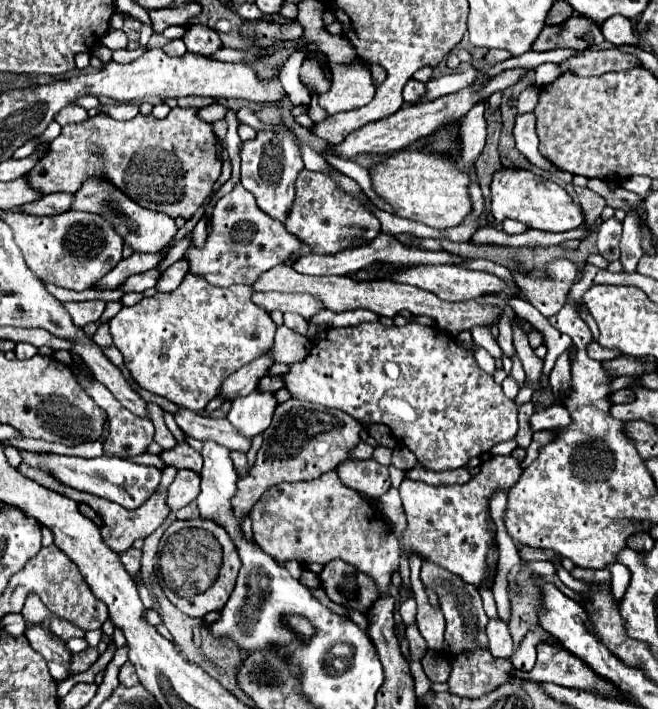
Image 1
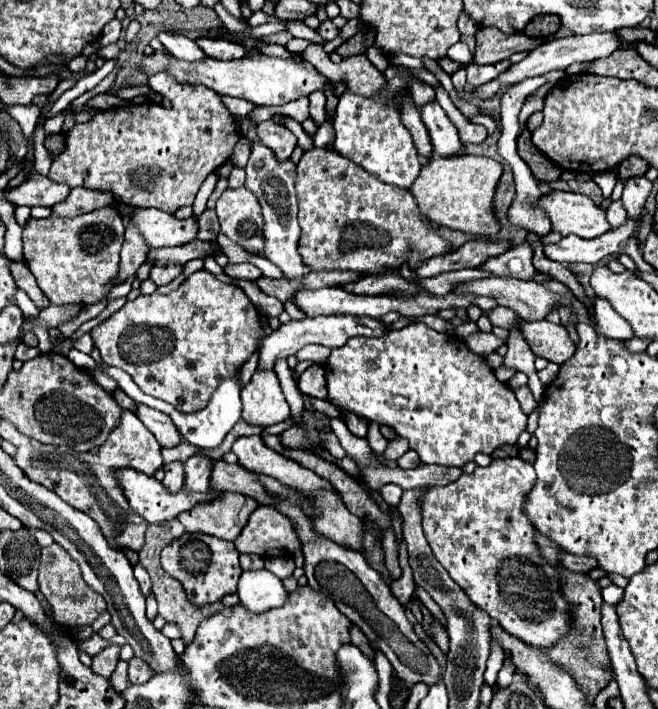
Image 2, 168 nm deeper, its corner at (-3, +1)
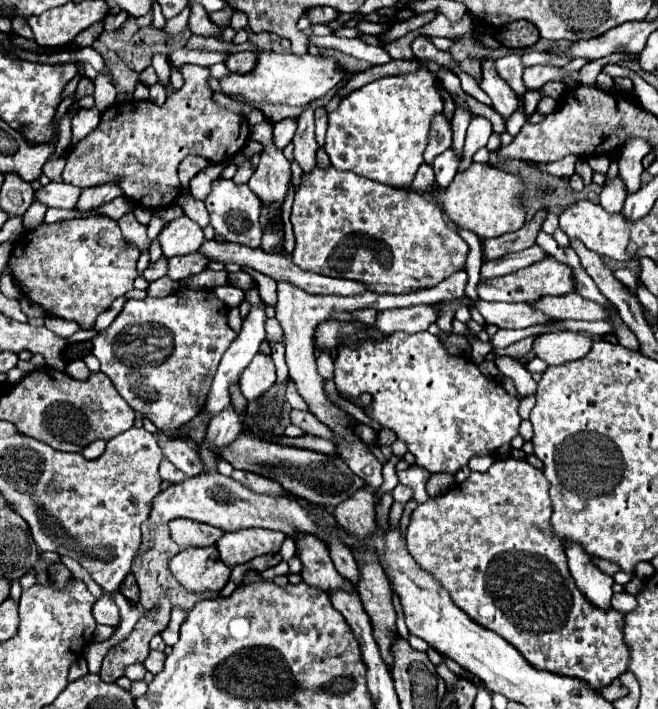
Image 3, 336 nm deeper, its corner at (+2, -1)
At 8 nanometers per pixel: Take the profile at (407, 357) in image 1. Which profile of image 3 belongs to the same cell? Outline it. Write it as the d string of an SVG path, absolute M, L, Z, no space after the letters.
M429 331L415 335L395 333L387 335L383 341L359 341L357 347L339 347L333 381L337 391L349 399L369 393L371 403L369 407L363 407L367 417L381 427L395 431L397 439L405 441L409 453L417 457L417 465L429 473L457 473L471 457L493 455L519 433L519 399L509 395L499 381L485 377L469 357L449 355L445 345Z

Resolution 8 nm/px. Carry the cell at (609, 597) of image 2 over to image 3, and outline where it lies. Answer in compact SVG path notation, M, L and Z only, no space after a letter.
M621 591L621 593L615 593L615 595L613 595L611 605L613 605L613 609L617 609L619 613L627 613L627 611L633 611L633 609L637 607L637 601L635 601L635 597L633 597L631 593Z

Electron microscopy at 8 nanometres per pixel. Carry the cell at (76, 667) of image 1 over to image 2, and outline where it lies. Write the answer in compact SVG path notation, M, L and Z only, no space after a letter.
M116 645L106 647L102 653L92 657L92 671L96 671L98 675L110 679L110 675L114 673L118 661L120 661L120 647L116 647Z

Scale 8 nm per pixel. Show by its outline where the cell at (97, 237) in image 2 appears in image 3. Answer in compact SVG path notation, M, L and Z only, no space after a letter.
M91 213L53 225L41 223L37 229L27 231L15 243L9 267L27 299L43 305L47 315L77 321L81 327L93 329L97 315L133 289L137 259L139 251L123 239L117 221Z

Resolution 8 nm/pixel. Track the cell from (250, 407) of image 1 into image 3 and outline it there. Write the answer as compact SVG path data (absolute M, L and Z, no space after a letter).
M257 353L249 367L243 371L239 379L239 389L247 401L255 401L263 393L267 393L271 385L275 385L275 365L271 357Z

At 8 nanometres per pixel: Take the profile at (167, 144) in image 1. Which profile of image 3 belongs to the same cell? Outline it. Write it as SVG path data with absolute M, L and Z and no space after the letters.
M186 64L181 74L184 84L189 85L183 84L181 89L171 87L171 95L167 95L163 107L135 99L107 107L93 135L85 137L69 153L63 181L81 189L115 183L129 201L157 211L173 205L181 195L177 167L187 155L205 157L209 163L223 163L237 155L249 139L247 119L213 101L207 87L209 71L205 67Z

